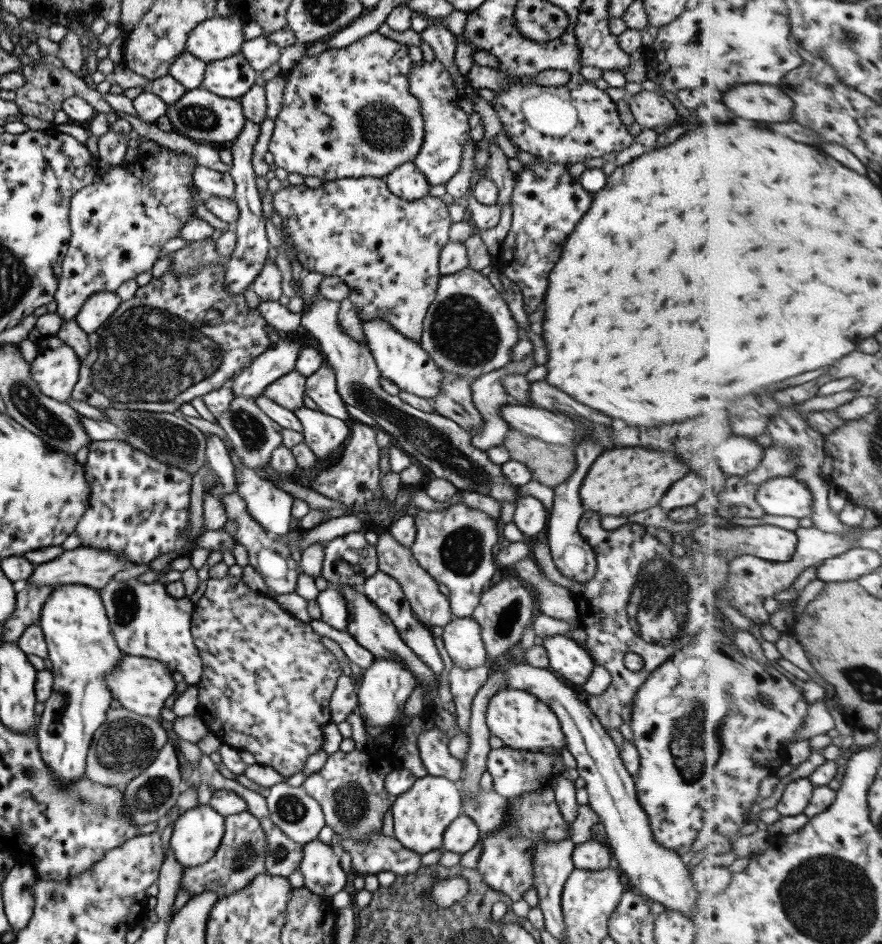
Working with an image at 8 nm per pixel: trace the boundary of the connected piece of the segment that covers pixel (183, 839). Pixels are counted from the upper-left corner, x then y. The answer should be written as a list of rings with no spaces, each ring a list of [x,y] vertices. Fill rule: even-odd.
[[[197,805],[173,823],[169,849],[183,868],[191,868],[215,854],[224,833],[224,818],[208,805]]]

